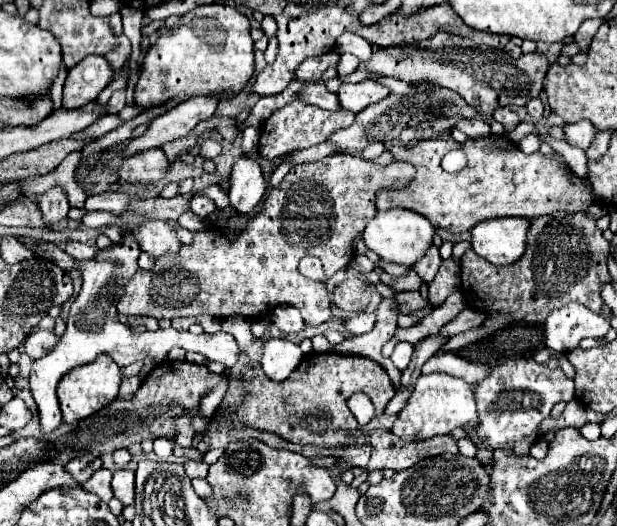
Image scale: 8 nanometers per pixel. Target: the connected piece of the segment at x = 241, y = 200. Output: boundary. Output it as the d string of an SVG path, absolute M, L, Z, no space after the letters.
M247 156L239 158L233 166L229 180L231 180L231 190L229 190L231 206L239 214L251 214L259 206L267 190L267 182L263 178L259 164Z

